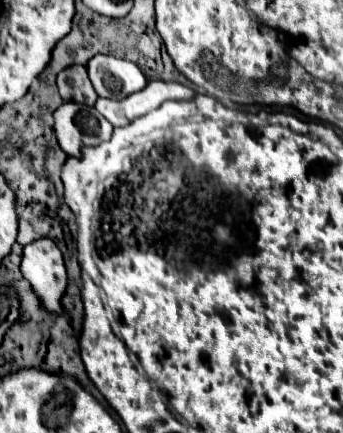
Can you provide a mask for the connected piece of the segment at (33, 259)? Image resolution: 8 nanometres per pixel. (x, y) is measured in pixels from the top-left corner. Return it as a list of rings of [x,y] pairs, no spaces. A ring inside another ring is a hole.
[[[39,238],[23,248],[23,276],[31,282],[47,310],[59,310],[59,294],[67,286],[61,250],[51,238]]]

